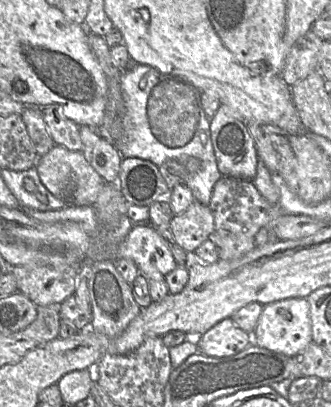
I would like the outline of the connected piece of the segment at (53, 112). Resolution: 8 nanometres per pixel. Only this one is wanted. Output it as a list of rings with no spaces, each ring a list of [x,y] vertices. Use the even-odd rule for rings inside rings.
[[[58,106],[42,108],[42,115],[55,144],[62,145],[71,151],[83,151],[80,126],[65,117]]]

